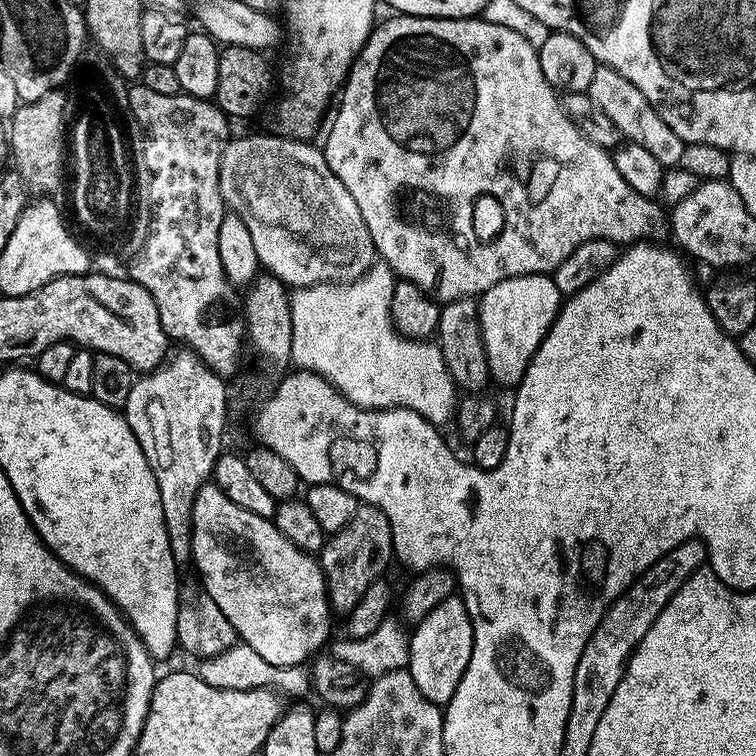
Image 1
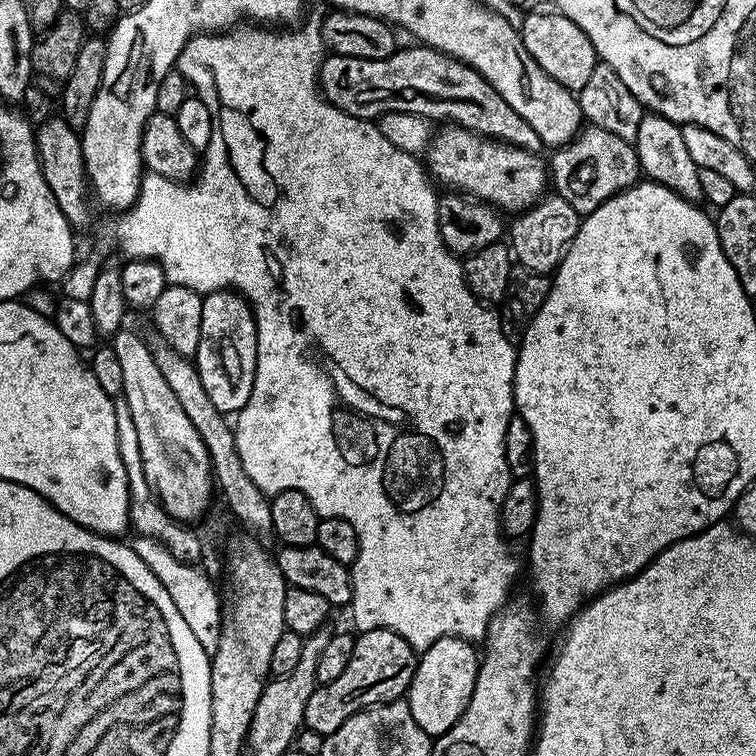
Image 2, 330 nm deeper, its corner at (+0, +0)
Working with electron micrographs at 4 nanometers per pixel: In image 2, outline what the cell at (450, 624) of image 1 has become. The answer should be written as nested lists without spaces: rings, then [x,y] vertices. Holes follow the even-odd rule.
[[[457,636],[438,638],[434,646],[419,653],[406,699],[410,714],[414,714],[414,722],[418,722],[418,726],[422,726],[428,736],[435,738],[446,734],[446,730],[450,730],[450,726],[454,726],[454,722],[462,718],[474,694],[474,682],[478,678],[479,669],[477,645],[471,640],[463,640]]]

